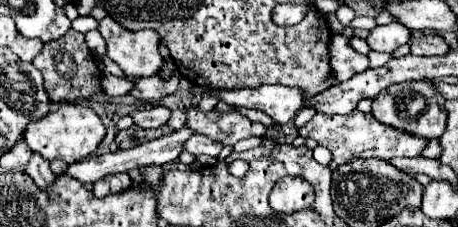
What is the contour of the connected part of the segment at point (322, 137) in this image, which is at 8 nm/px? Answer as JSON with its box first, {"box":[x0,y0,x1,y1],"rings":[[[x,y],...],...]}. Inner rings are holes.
{"box":[299,110,427,164],"rings":[[[353,110],[345,116],[339,114],[315,114],[305,126],[299,128],[299,134],[303,138],[313,138],[319,142],[319,146],[325,146],[331,150],[333,160],[337,164],[351,162],[355,158],[381,158],[381,160],[391,160],[395,156],[421,156],[423,148],[427,146],[427,140],[415,138],[407,132],[395,130],[391,126],[385,126],[373,118],[373,114]]]}

